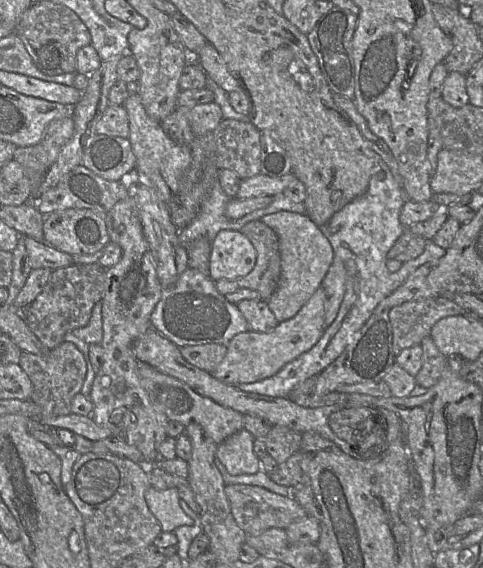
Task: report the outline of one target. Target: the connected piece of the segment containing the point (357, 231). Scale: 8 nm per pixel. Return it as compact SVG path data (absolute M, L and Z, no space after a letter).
M379 159L377 164L377 172L379 170L385 171L386 178L384 180L378 180L376 173L374 173L370 178L367 191L346 204L341 210L336 212L324 226L320 227L332 246L334 256L340 259L346 268L346 290L336 318L325 329L318 342L310 350L288 362L271 377L253 383L235 385L241 391L272 398L288 397L296 386L310 377L319 375L325 368L334 362L344 351L351 339L365 325L377 305L401 286L417 268L427 262L435 261L446 254L444 248L439 247L432 240L427 240L424 252L417 258L403 263L397 272L390 272L387 269L387 253L406 229L400 222L400 212L406 201L406 195L401 183L396 181L390 168L381 159Z

